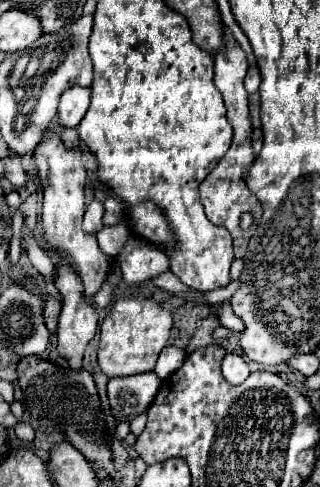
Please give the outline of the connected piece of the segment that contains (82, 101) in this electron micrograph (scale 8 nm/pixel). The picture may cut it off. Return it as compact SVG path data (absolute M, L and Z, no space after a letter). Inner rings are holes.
M73 86L73 88L65 90L59 100L59 110L57 110L59 126L61 128L75 128L89 108L89 98L91 98L89 88Z

